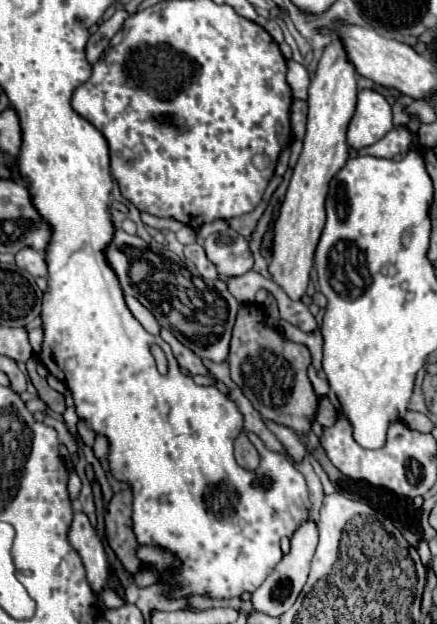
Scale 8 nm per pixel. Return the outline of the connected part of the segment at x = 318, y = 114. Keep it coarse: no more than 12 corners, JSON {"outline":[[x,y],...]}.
{"outline":[[332,41],[274,221],[272,281],[306,295],[330,179],[348,159],[356,69]]}

